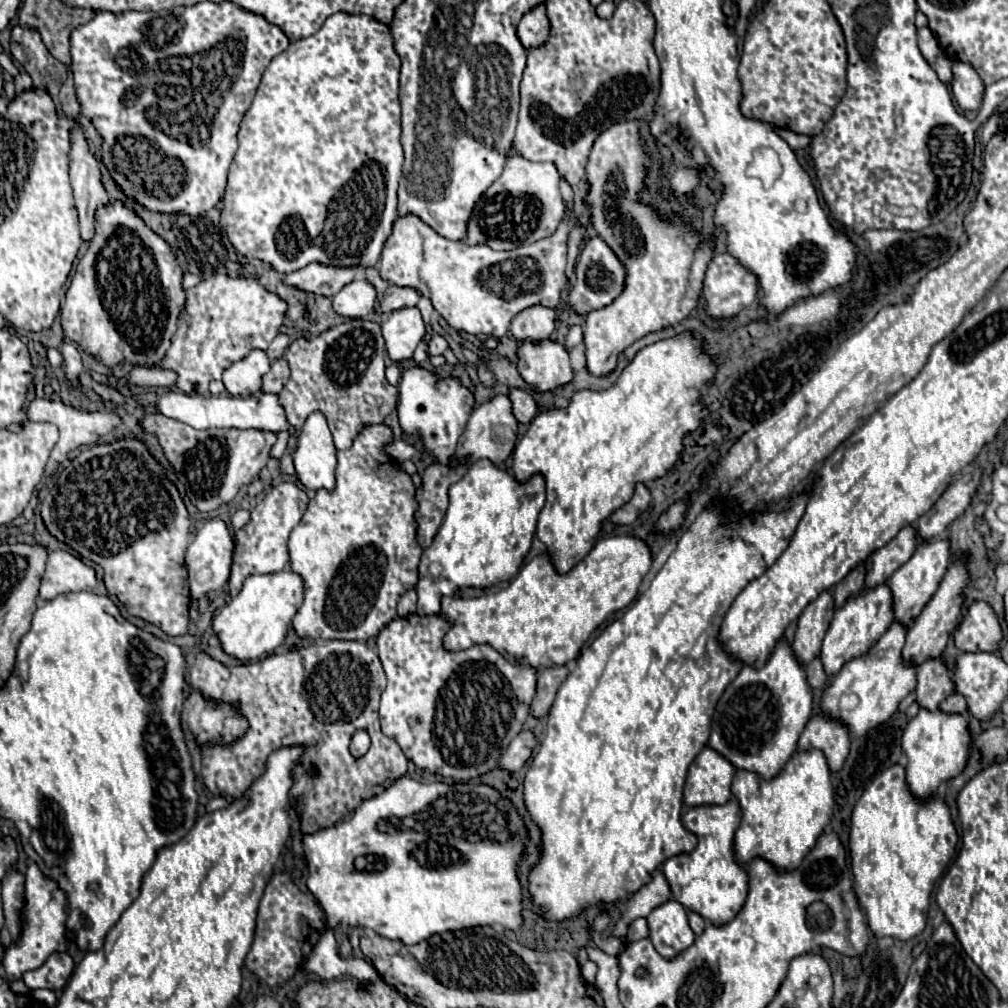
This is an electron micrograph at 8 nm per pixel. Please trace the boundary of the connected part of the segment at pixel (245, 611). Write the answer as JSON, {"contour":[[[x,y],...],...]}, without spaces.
{"contour":[[[283,569],[267,575],[249,575],[243,581],[241,593],[213,615],[213,631],[227,655],[239,661],[253,661],[261,655],[269,655],[283,643],[301,603],[303,579],[295,571]]]}

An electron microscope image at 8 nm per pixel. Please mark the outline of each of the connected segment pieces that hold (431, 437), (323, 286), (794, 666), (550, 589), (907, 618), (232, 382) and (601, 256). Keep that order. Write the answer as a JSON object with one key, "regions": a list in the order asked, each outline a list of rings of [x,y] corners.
{"regions":[[[[411,367],[401,375],[397,401],[399,425],[405,433],[419,435],[425,451],[433,455],[435,461],[439,461],[441,465],[453,467],[455,447],[467,425],[473,405],[475,405],[473,393],[457,377],[439,377],[435,371],[423,367]]],[[[311,263],[305,269],[289,273],[285,277],[285,283],[299,287],[303,291],[333,297],[339,293],[339,289],[343,289],[347,283],[355,279],[357,271],[359,267],[331,267],[331,265]]],[[[779,639],[763,667],[745,665],[717,703],[709,747],[725,755],[737,769],[757,769],[757,773],[777,773],[781,761],[797,749],[805,721],[813,713],[813,693],[805,677],[805,667],[797,661],[791,643]]],[[[617,535],[595,541],[591,551],[565,575],[559,575],[555,571],[555,565],[547,553],[541,553],[499,589],[493,589],[475,599],[443,597],[441,615],[453,621],[451,631],[443,639],[443,645],[449,651],[461,651],[477,643],[489,643],[493,645],[493,649],[497,649],[505,659],[513,663],[533,665],[537,669],[545,665],[565,665],[579,655],[579,649],[597,625],[601,625],[609,615],[625,609],[635,599],[637,589],[643,577],[647,575],[651,563],[651,547],[643,539],[629,535]]],[[[941,537],[937,541],[921,541],[915,549],[915,553],[911,555],[911,559],[907,563],[903,563],[891,577],[889,577],[889,587],[893,591],[893,607],[895,607],[895,621],[901,621],[905,625],[913,623],[913,619],[921,613],[921,609],[925,607],[925,603],[933,597],[933,593],[937,591],[937,585],[943,577],[943,573],[949,567],[949,559],[951,559],[951,545],[949,539]]],[[[255,349],[239,363],[233,363],[223,373],[227,391],[235,397],[249,397],[261,391],[261,377],[269,371],[269,357],[265,351]]],[[[599,237],[587,239],[585,245],[581,247],[575,265],[575,275],[577,281],[569,293],[569,305],[583,315],[587,315],[593,309],[601,309],[609,305],[625,285],[625,269],[621,269],[621,261],[617,261],[615,253]]]]}

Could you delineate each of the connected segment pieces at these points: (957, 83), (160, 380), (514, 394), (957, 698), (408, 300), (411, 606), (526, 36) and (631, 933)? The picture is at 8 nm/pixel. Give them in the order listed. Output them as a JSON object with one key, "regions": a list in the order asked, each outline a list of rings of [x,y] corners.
{"regions":[[[[955,61],[951,91],[953,91],[955,103],[963,111],[977,111],[983,101],[985,85],[981,85],[981,79],[977,77],[977,73],[971,65],[965,65],[963,61]]],[[[135,367],[129,375],[129,383],[137,387],[173,387],[177,381],[177,373],[161,367]]],[[[511,389],[509,391],[509,399],[513,403],[513,415],[517,417],[519,423],[527,425],[537,415],[537,403],[535,403],[535,399],[527,391]]],[[[957,691],[951,693],[941,705],[939,705],[943,711],[947,713],[965,713],[967,711],[967,703],[965,703],[965,697],[959,695]]],[[[389,285],[383,299],[379,301],[377,313],[391,313],[393,309],[401,309],[405,305],[417,305],[419,299],[421,299],[421,293],[417,289]]],[[[409,591],[409,593],[405,593],[401,597],[401,601],[397,605],[397,611],[399,611],[401,617],[407,617],[409,613],[415,611],[415,605],[417,605],[417,593],[415,591]]],[[[539,5],[537,9],[525,13],[525,17],[517,27],[517,35],[523,47],[527,49],[545,43],[545,37],[549,37],[549,19],[545,17],[545,5]]],[[[635,919],[635,921],[629,925],[627,941],[639,941],[641,937],[647,937],[647,935],[649,935],[647,921],[645,921],[645,919]]]]}

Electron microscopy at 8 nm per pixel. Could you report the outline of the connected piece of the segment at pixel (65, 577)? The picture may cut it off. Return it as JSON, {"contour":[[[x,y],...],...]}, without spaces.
{"contour":[[[57,549],[49,555],[39,597],[47,601],[69,591],[85,591],[85,589],[89,591],[95,589],[95,585],[97,585],[97,577],[89,565],[85,565],[69,551]]]}

